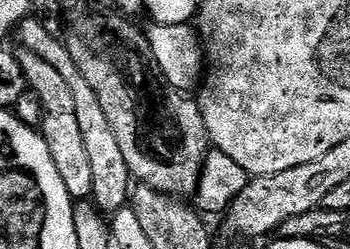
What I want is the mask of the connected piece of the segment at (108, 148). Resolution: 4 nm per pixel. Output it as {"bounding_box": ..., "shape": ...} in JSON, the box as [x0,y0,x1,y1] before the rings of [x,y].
{"bounding_box":[17,17,133,213],"shape":[[[33,17],[20,21],[17,28],[18,35],[20,41],[23,42],[22,46],[26,50],[37,53],[41,61],[49,61],[49,65],[53,65],[53,69],[61,73],[61,78],[69,84],[69,89],[73,92],[78,128],[81,129],[81,141],[85,143],[85,153],[89,156],[89,166],[93,172],[91,199],[95,207],[103,213],[114,213],[128,206],[129,196],[133,190],[131,170],[129,165],[125,165],[125,156],[121,154],[121,148],[117,146],[117,137],[109,125],[109,120],[105,118],[105,112],[101,110],[101,101],[97,98],[97,93],[93,93],[93,88],[89,86],[89,81],[85,81],[81,69],[73,65],[73,57],[69,53],[66,42],[60,36],[45,30],[45,25],[41,25],[41,21]]]}

